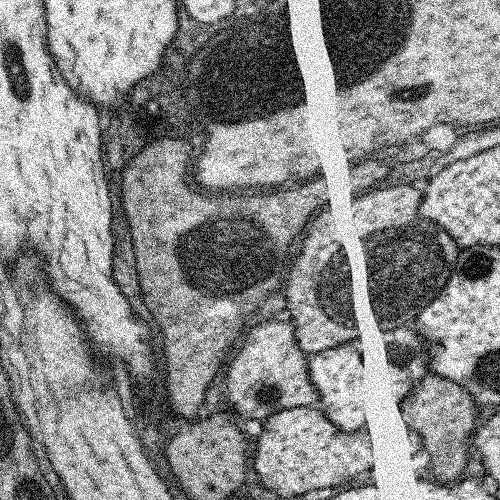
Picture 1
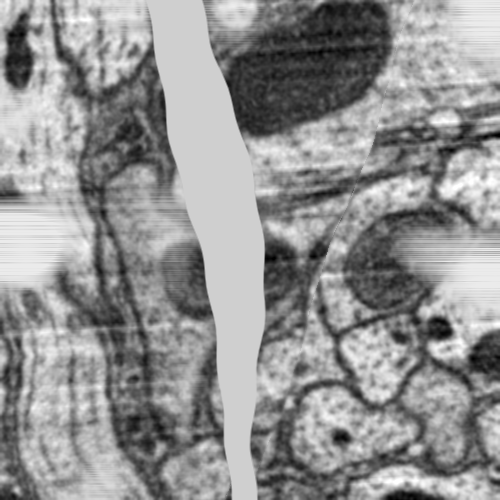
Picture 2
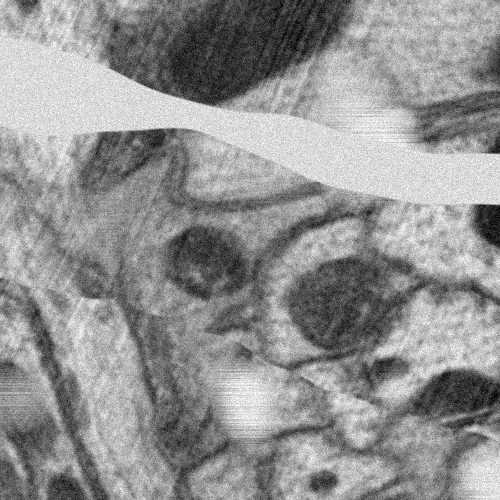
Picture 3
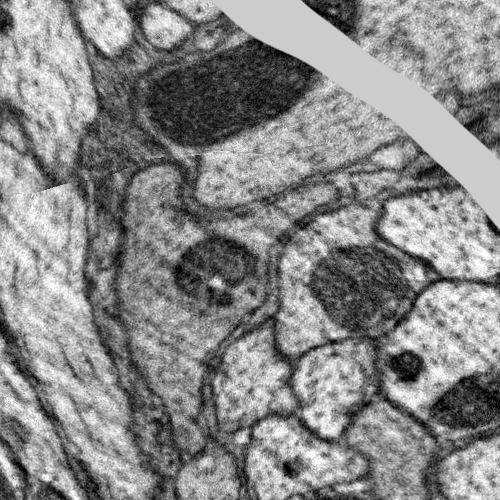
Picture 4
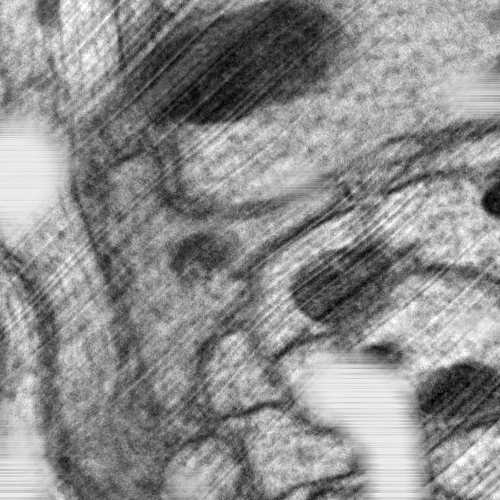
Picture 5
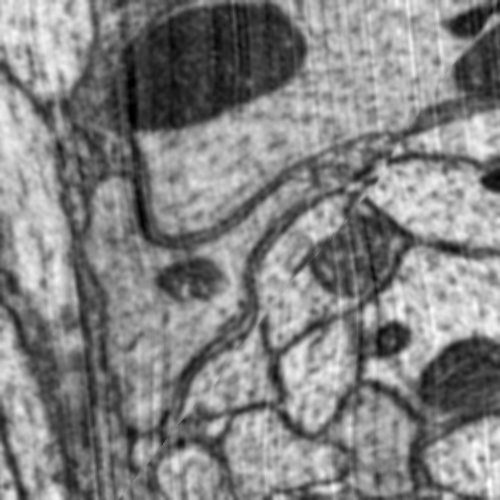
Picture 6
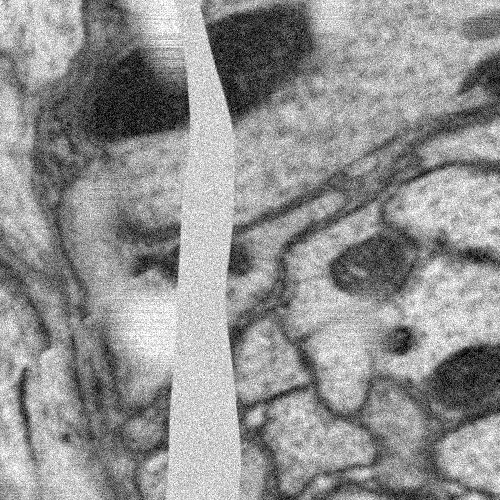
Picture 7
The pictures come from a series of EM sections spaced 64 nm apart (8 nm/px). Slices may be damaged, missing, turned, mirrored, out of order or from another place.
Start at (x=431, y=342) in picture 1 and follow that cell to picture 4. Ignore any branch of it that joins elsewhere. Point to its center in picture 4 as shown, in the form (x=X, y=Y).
(x=463, y=365)

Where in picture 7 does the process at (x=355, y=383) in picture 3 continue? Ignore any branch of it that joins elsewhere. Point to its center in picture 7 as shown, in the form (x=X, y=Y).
(x=340, y=355)

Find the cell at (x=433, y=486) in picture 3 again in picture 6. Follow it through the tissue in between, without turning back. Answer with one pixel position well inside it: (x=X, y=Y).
(x=382, y=433)

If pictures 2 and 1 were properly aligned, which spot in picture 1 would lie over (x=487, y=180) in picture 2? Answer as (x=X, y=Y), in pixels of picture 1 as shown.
(x=463, y=199)

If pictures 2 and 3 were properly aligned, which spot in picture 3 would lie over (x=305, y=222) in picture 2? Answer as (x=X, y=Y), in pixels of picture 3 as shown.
(x=268, y=220)

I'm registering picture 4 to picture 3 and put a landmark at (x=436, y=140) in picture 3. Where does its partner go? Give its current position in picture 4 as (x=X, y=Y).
(x=445, y=187)

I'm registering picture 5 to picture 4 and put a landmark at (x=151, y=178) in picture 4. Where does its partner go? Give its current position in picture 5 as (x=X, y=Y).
(x=141, y=163)

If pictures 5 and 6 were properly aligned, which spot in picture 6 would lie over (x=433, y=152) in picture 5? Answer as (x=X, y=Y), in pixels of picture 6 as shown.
(x=428, y=132)

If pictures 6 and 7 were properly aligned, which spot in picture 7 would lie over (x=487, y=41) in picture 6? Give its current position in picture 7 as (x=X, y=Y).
(x=498, y=62)

